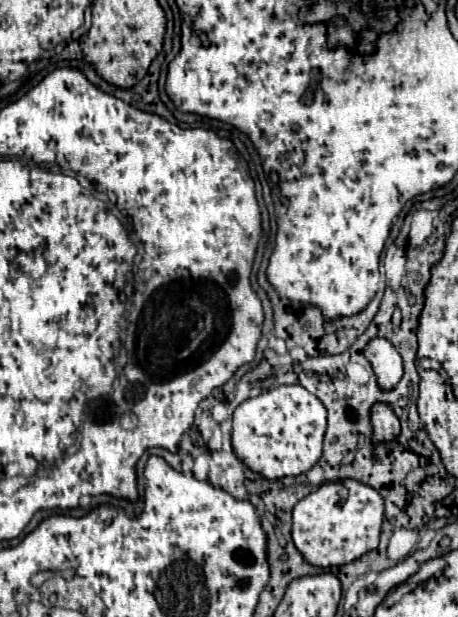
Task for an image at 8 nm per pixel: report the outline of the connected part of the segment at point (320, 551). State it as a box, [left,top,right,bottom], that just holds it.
[292,478,384,568]

